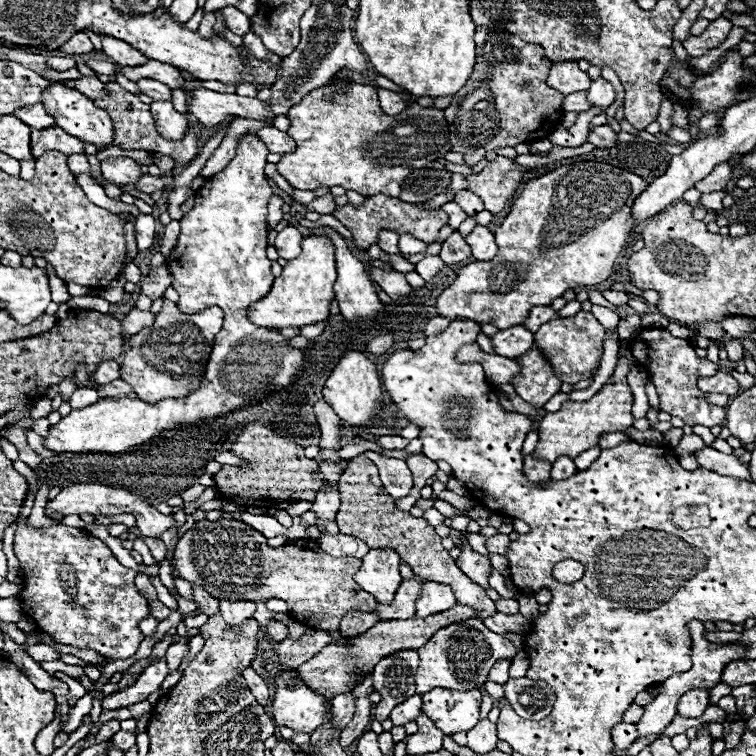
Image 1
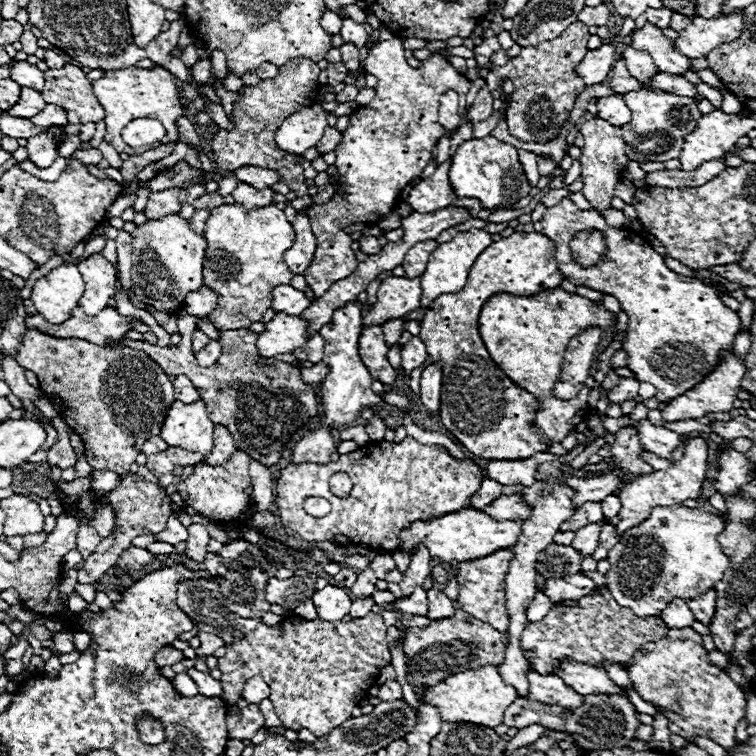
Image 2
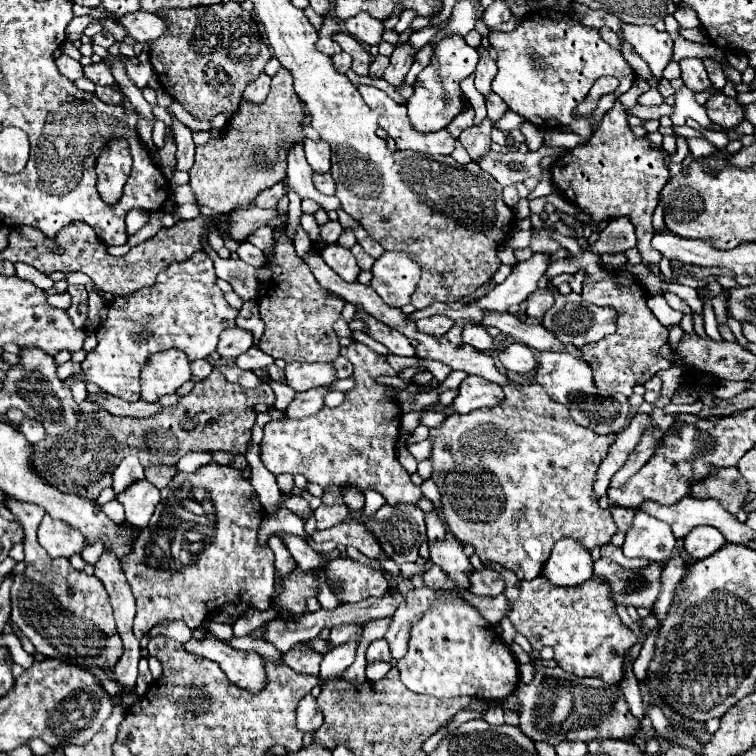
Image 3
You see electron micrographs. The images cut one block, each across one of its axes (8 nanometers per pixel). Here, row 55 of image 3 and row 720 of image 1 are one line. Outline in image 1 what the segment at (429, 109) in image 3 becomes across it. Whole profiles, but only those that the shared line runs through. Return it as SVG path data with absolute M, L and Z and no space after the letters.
M434 688L422 696L422 712L448 736L456 732L468 732L478 722L480 692Z

